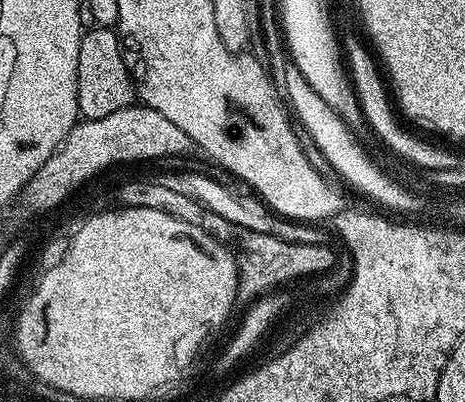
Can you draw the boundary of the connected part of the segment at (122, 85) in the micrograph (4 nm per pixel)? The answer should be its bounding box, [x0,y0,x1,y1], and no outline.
[76,26,134,119]

